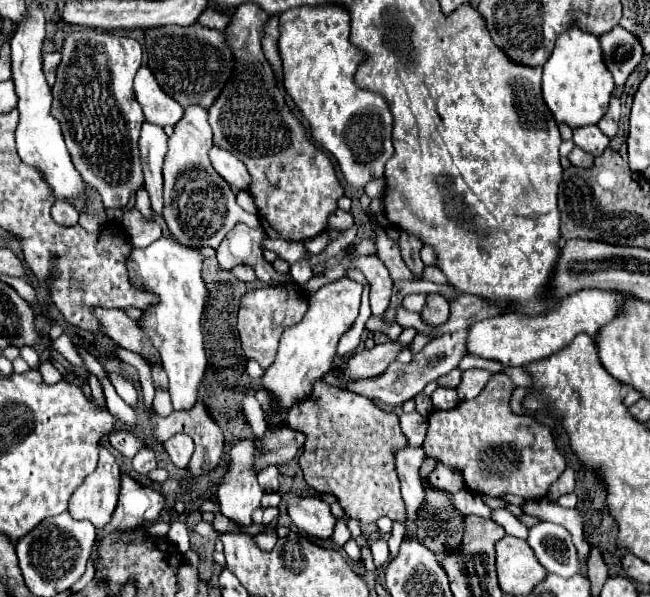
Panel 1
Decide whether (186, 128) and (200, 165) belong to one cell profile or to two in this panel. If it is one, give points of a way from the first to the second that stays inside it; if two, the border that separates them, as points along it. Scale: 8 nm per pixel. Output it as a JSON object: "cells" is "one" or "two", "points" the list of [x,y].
{"cells":"one","points":[[193,145]]}

